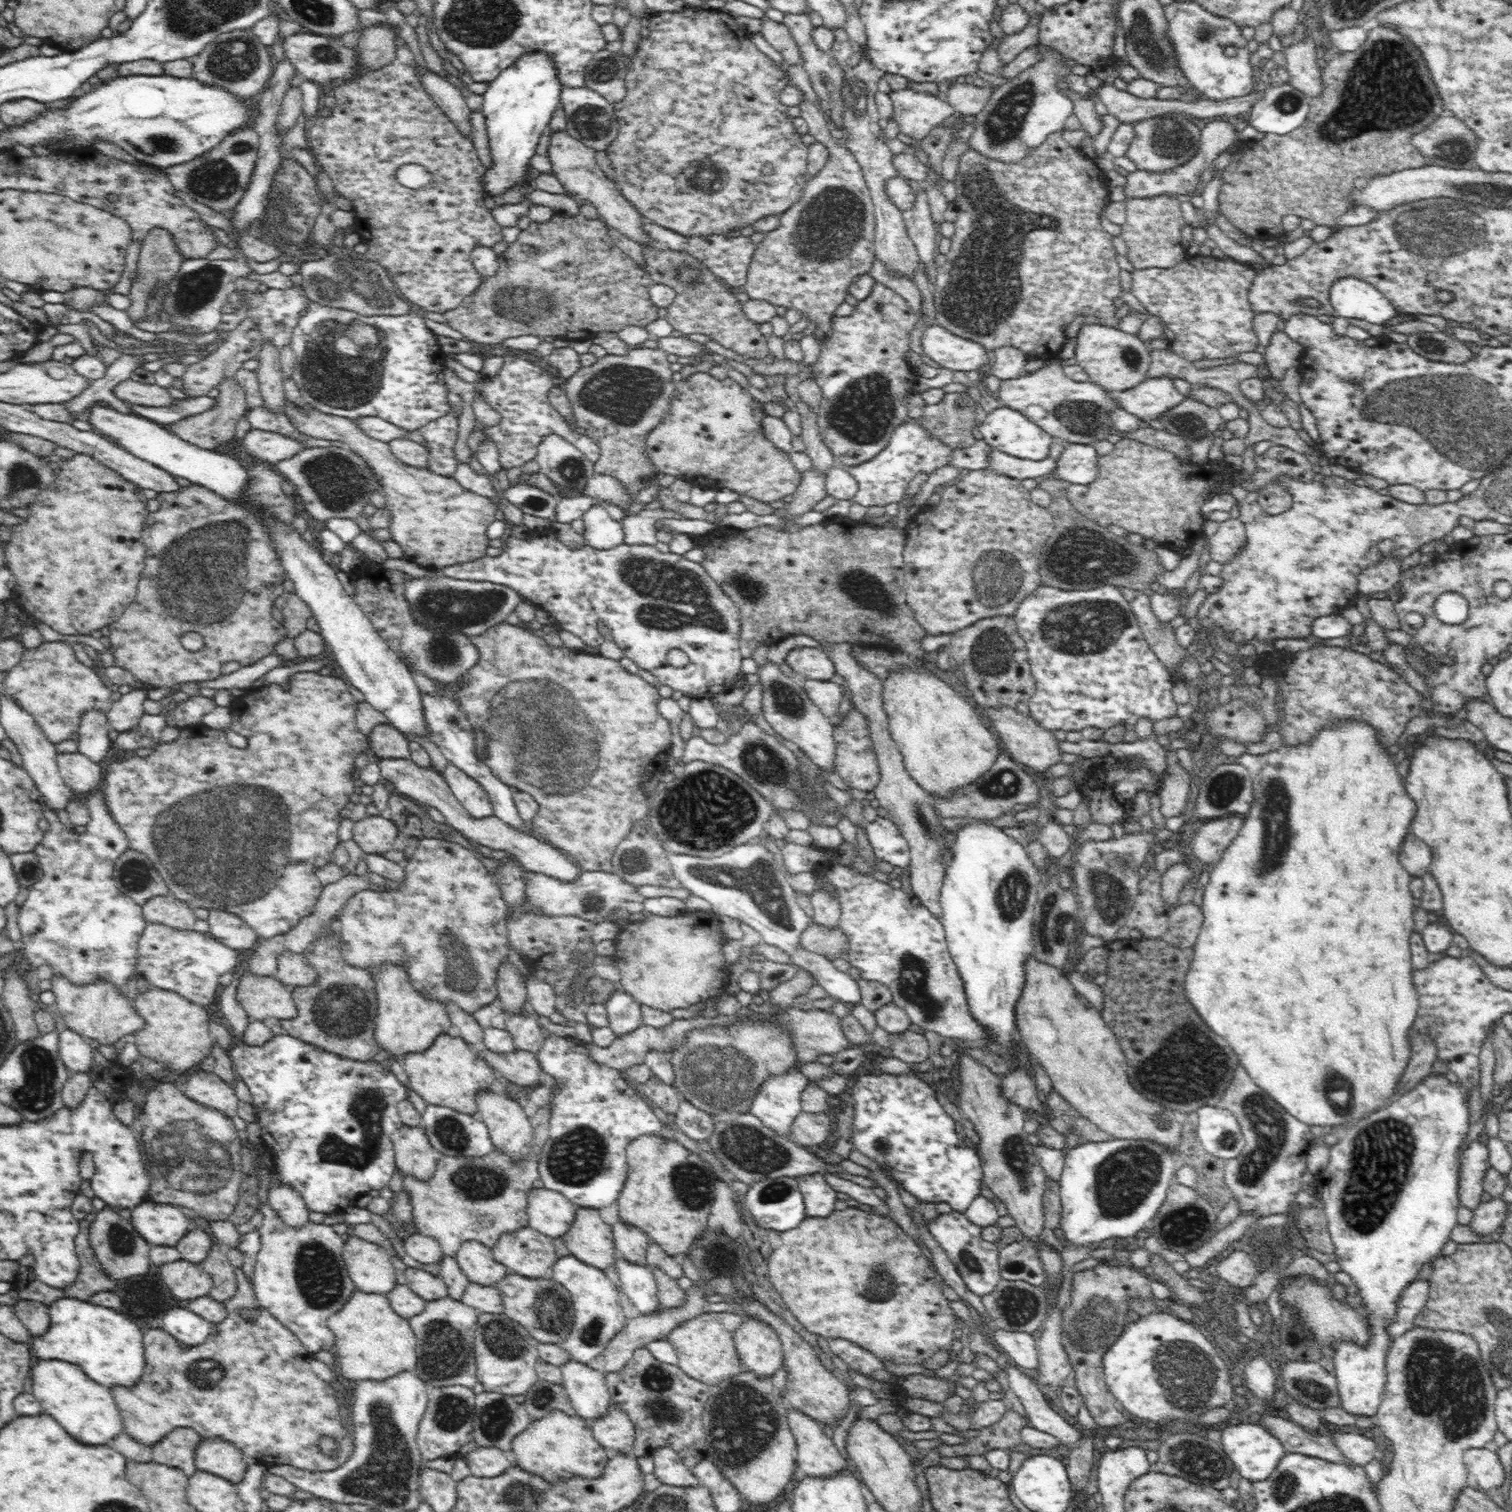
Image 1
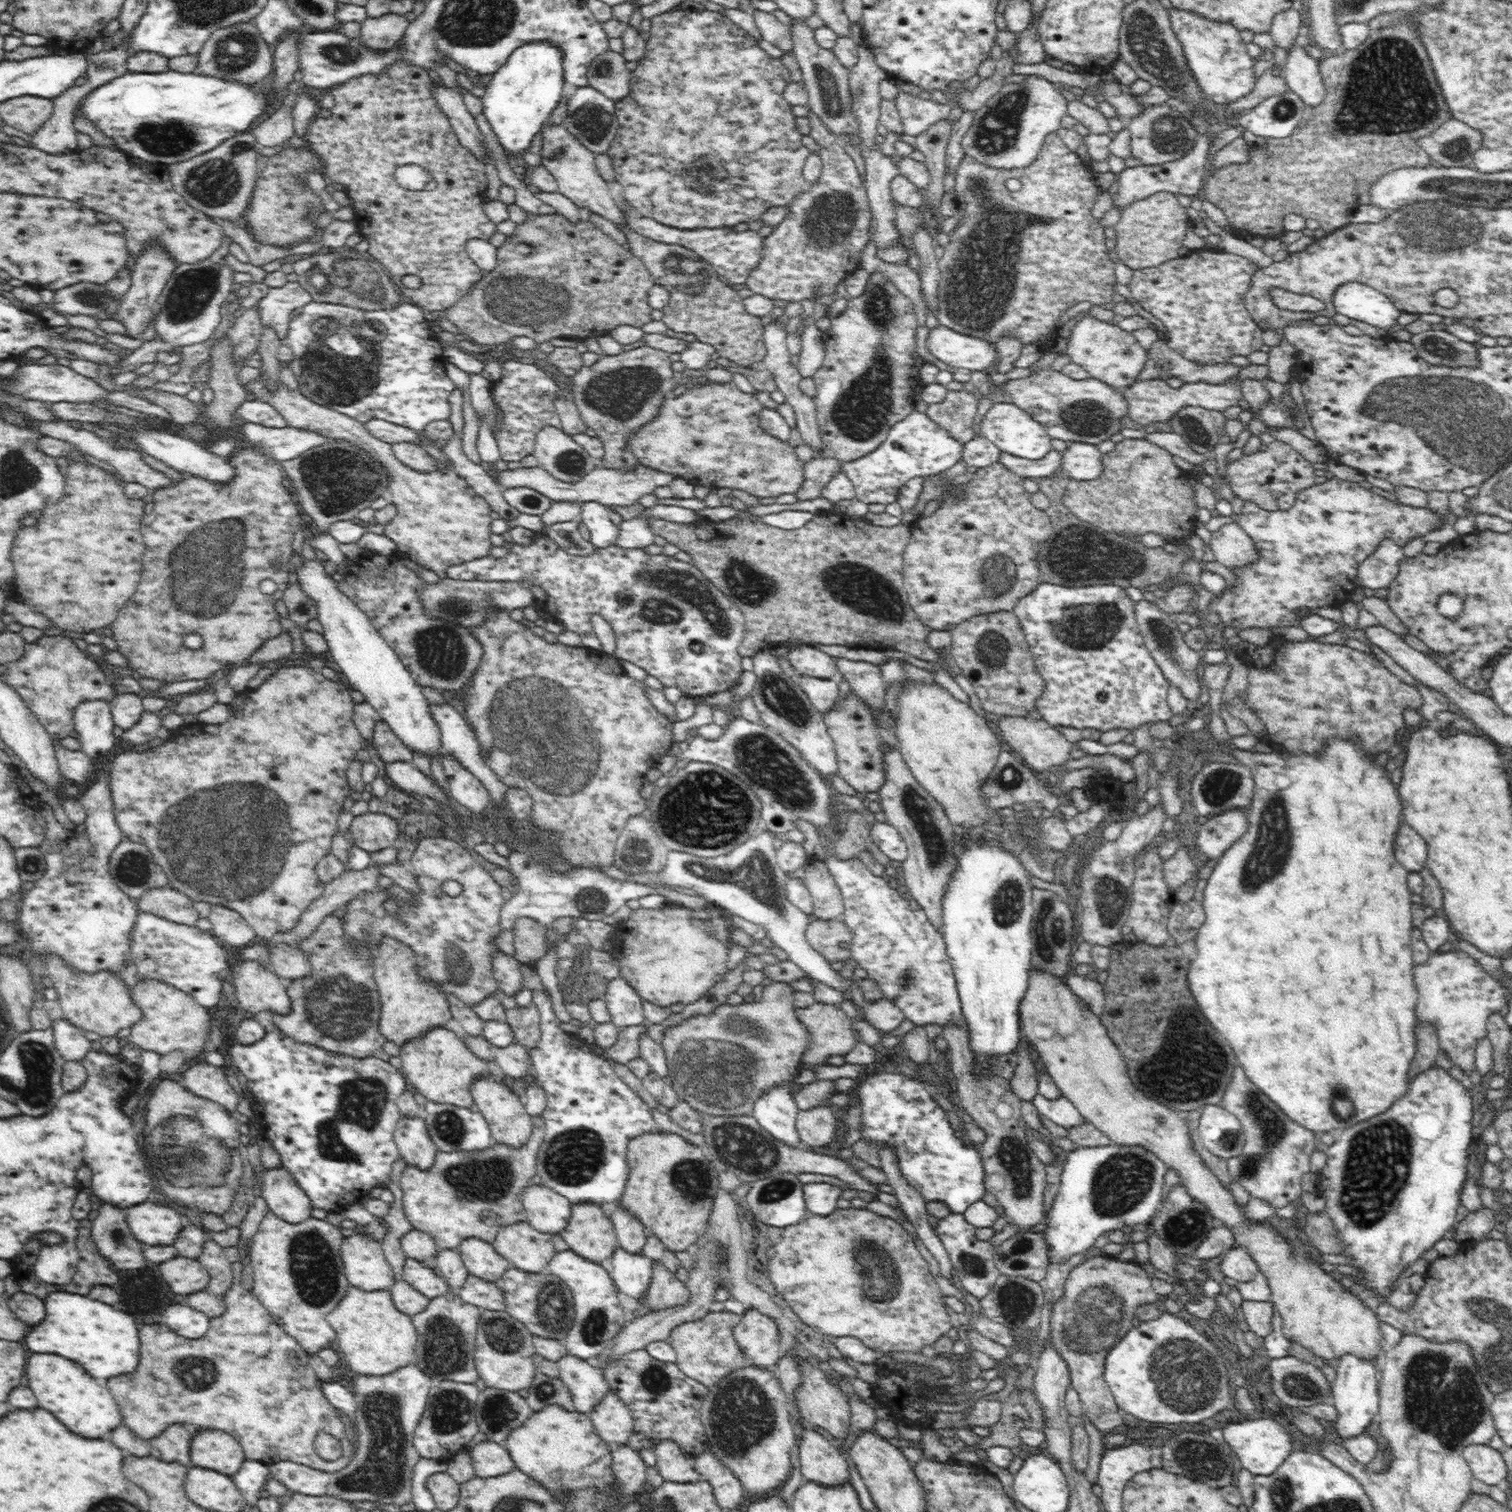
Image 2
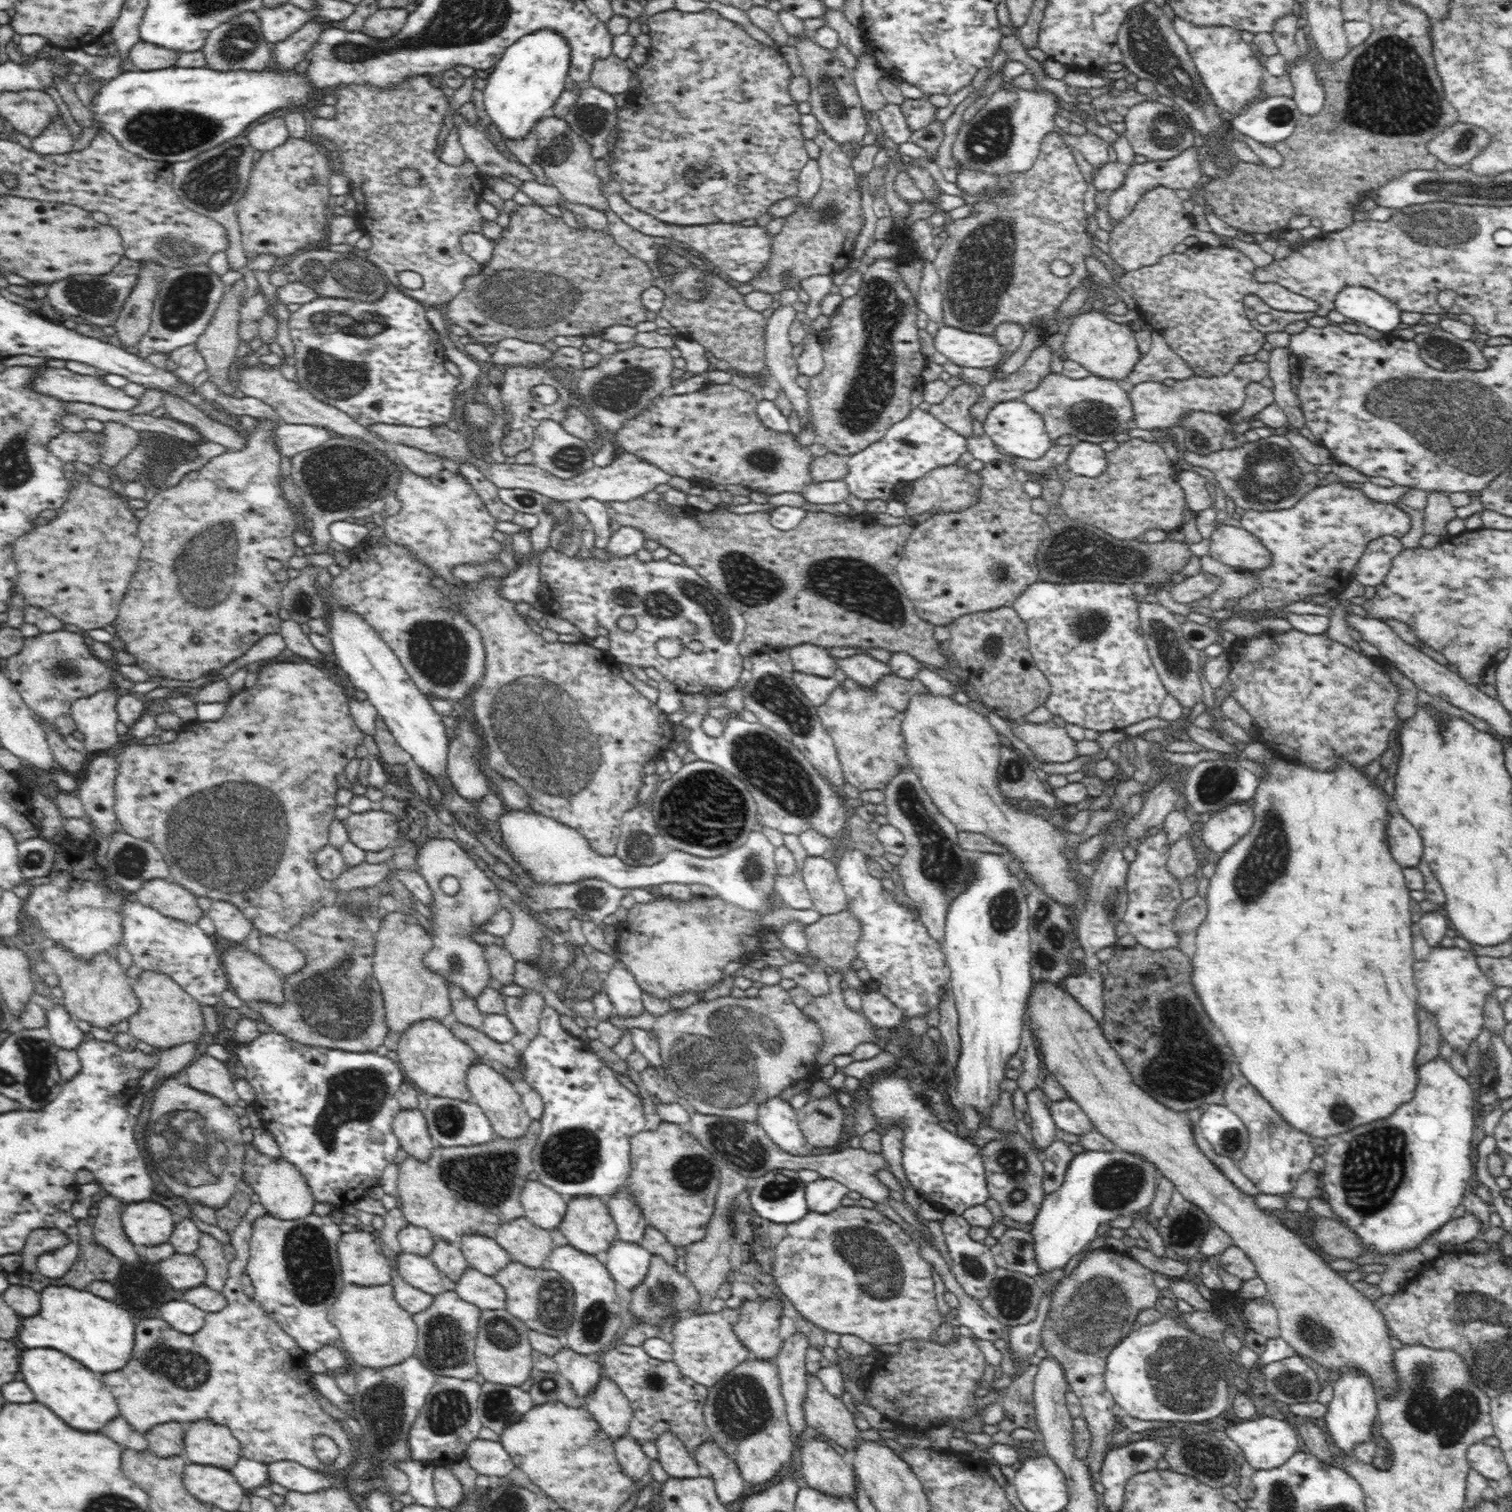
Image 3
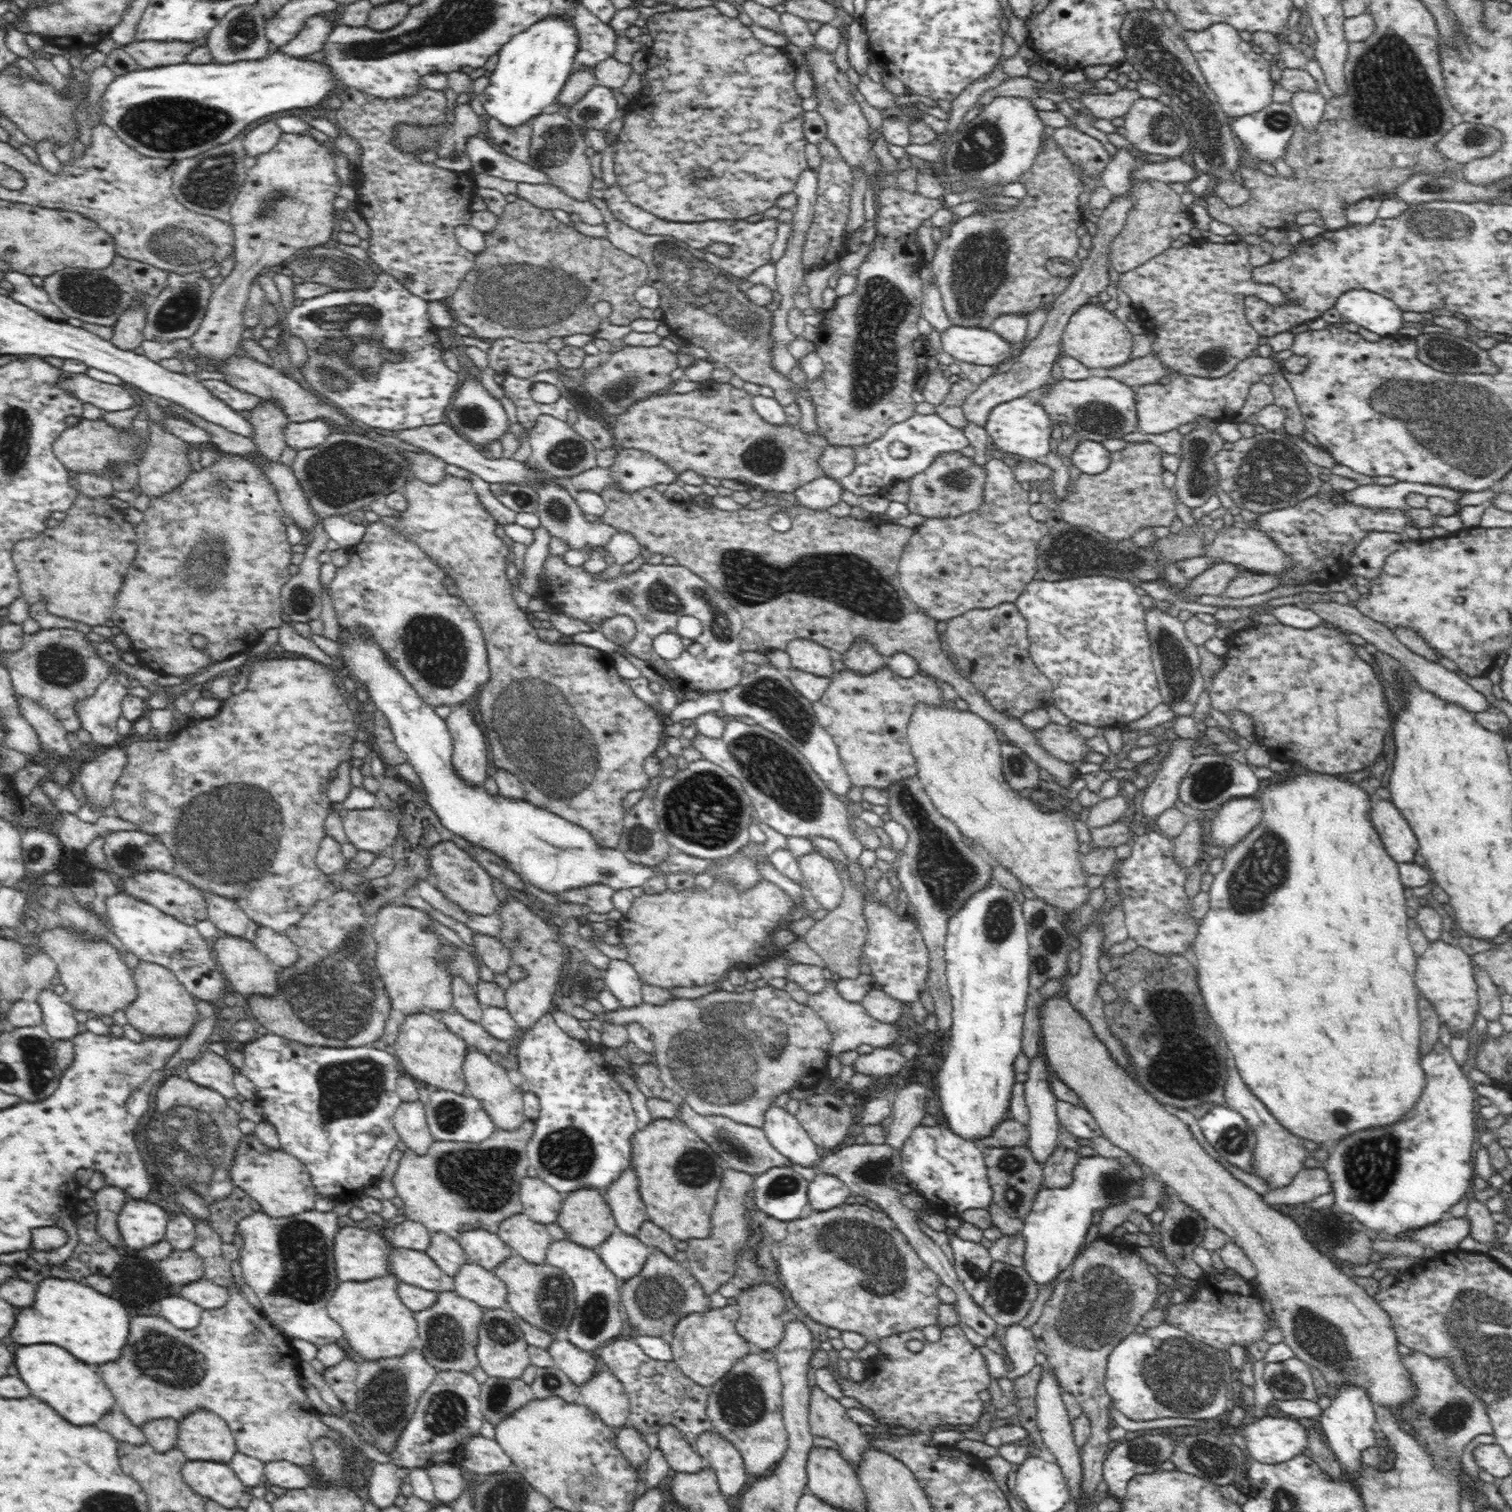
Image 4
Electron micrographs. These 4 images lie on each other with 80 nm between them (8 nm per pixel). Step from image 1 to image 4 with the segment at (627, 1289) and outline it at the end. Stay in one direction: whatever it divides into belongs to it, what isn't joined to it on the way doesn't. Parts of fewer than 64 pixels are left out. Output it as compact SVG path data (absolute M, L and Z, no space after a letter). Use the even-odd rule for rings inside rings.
M613 1232L595 1251L616 1278L626 1282L636 1276L646 1264L652 1251L636 1235Z

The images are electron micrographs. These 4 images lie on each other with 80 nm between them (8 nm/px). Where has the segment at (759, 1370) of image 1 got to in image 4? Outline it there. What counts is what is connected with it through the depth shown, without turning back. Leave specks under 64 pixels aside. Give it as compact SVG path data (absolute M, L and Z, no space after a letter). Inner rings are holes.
M762 1283L742 1289L736 1299L739 1319L735 1327L740 1336L752 1344L758 1344L762 1350L774 1348L783 1339L787 1319L784 1311L786 1300L782 1291L774 1284Z

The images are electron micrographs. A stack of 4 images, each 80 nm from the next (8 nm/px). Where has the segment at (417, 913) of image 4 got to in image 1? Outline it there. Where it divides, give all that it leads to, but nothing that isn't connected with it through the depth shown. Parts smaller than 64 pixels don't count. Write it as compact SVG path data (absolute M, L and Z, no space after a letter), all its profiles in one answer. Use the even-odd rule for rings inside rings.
M383 964L378 975L374 976L376 992L376 1016L374 1020L374 1039L390 1052L392 1058L405 1059L409 1055L422 1055L430 1051L437 1041L451 1027L445 1004L422 999L410 984L406 970L401 966Z

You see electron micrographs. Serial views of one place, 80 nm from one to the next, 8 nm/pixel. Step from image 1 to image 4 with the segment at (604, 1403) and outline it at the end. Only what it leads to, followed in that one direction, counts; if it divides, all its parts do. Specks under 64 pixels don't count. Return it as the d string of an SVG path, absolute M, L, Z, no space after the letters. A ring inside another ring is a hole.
M552 1339L548 1351L557 1367L562 1369L576 1386L583 1386L595 1375L595 1354L572 1346L572 1342L568 1339Z

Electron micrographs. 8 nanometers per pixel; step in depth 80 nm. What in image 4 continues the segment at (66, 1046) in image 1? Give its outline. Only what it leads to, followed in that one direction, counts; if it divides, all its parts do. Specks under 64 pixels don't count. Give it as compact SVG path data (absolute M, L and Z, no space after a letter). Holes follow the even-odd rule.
M51 986L38 994L38 1004L42 1010L43 1027L53 1040L74 1040L78 1034L75 1010L65 1004L63 996L55 994Z

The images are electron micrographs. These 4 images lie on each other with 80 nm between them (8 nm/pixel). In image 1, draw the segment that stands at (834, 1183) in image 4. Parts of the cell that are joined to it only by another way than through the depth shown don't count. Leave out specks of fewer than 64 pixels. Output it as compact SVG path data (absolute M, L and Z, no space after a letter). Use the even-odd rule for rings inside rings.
M816 1172L794 1178L798 1181L808 1217L825 1217L835 1210L837 1192L824 1180L826 1173Z

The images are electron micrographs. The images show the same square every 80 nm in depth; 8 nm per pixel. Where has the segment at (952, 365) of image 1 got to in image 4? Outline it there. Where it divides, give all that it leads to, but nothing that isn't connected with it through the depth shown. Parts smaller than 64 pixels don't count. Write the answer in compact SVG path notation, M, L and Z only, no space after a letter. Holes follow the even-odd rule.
M956 325L950 326L948 330L940 333L942 350L951 354L957 363L962 361L972 364L980 364L980 366L996 366L999 363L1010 360L1011 357L1016 357L1018 347L1005 342L991 328L984 329L980 327L959 327Z

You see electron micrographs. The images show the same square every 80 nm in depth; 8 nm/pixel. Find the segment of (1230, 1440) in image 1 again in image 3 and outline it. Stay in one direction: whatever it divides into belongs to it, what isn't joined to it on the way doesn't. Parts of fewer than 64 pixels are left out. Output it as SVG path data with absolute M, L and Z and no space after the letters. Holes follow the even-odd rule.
M1273 1417L1242 1420L1240 1424L1226 1428L1226 1434L1232 1442L1238 1444L1240 1450L1242 1449L1241 1455L1256 1471L1271 1471L1274 1468L1279 1468L1289 1460L1289 1457L1299 1452L1300 1440L1298 1440L1295 1428L1290 1423Z

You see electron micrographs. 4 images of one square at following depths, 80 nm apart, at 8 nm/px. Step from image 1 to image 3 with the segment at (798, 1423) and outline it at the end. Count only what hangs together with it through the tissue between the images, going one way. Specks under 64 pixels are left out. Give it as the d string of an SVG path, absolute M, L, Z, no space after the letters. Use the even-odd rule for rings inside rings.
M806 1442L802 1448L802 1483L835 1496L856 1497L857 1477L852 1466L826 1442Z

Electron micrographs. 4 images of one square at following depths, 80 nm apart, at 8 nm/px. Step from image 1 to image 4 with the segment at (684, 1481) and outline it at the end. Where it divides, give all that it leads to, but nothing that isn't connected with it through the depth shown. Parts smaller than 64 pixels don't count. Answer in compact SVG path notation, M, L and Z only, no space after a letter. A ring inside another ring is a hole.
M664 1426L657 1432L659 1449L666 1457L670 1469L680 1472L696 1474L706 1466L706 1462L695 1451L695 1447L689 1445L684 1435L674 1426Z

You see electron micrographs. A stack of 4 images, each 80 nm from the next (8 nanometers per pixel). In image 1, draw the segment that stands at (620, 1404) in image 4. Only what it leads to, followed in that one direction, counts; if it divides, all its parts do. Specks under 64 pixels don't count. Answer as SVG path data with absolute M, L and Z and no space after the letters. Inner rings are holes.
M610 1404L607 1415L591 1423L592 1434L606 1452L618 1455L632 1455L635 1451L635 1428L632 1420Z

